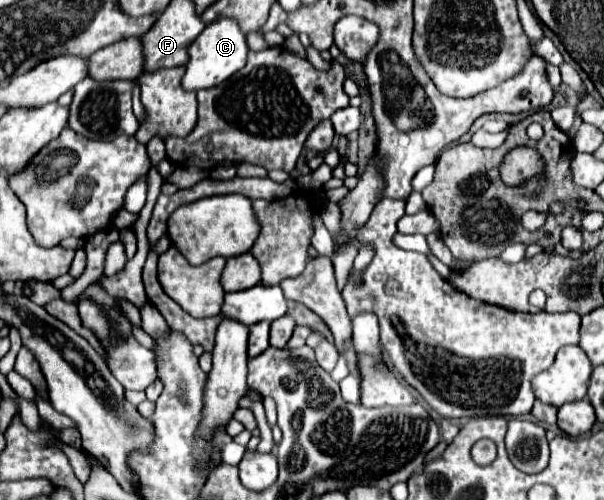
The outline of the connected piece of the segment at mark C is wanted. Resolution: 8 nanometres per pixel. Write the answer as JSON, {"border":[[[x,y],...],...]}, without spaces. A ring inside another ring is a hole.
{"border":[[[218,19],[204,27],[204,31],[196,37],[196,41],[190,45],[186,73],[182,77],[182,89],[184,91],[200,91],[200,89],[212,89],[232,77],[236,71],[240,71],[246,65],[248,45],[246,35],[240,31],[238,23],[234,19]]]}

